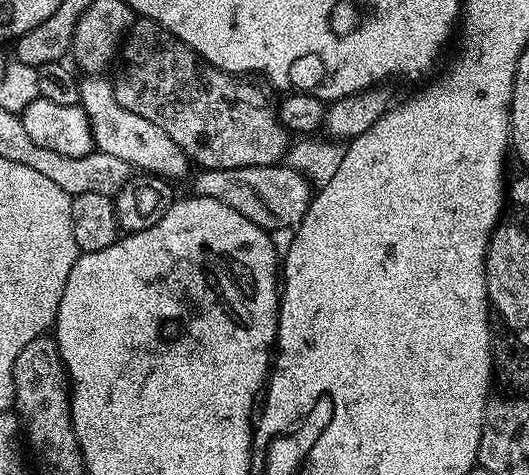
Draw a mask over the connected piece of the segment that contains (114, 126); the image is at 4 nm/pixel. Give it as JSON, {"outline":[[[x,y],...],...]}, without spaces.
{"outline":[[[87,75],[80,80],[79,86],[79,105],[87,113],[94,148],[98,152],[125,159],[125,163],[129,163],[136,170],[145,169],[143,171],[148,174],[164,175],[169,179],[179,177],[186,171],[189,159],[181,151],[181,147],[177,147],[177,143],[173,143],[173,139],[169,139],[169,135],[161,131],[161,127],[149,123],[149,119],[122,105],[115,94],[114,84],[108,78],[106,81],[103,75]]]}

